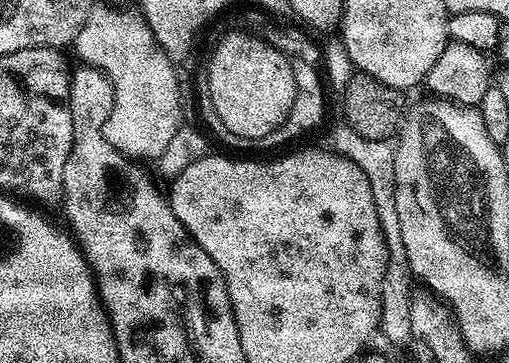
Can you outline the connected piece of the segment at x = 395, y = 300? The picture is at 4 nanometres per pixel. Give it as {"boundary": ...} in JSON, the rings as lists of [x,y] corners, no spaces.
{"boundary":[[[339,120],[333,125],[328,134],[326,145],[341,156],[355,162],[371,185],[371,196],[375,201],[375,210],[379,217],[380,229],[383,230],[384,240],[388,246],[388,262],[386,273],[383,274],[382,289],[380,290],[380,333],[393,342],[405,343],[411,338],[410,294],[413,291],[413,275],[410,262],[407,260],[407,250],[403,244],[403,217],[399,212],[400,201],[395,194],[395,164],[394,154],[397,149],[394,139],[367,139],[355,133],[353,127]]]}

